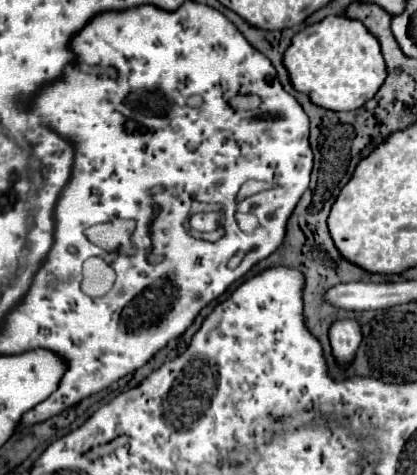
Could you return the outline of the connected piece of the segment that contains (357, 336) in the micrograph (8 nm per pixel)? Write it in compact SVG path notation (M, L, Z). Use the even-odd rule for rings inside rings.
M337 320L331 326L331 348L339 366L347 366L353 362L355 352L361 344L361 330L355 320Z

